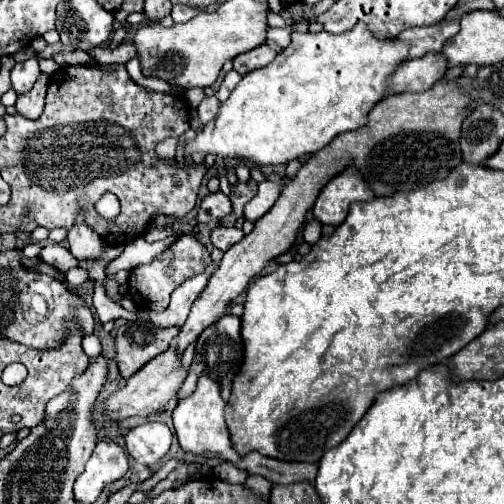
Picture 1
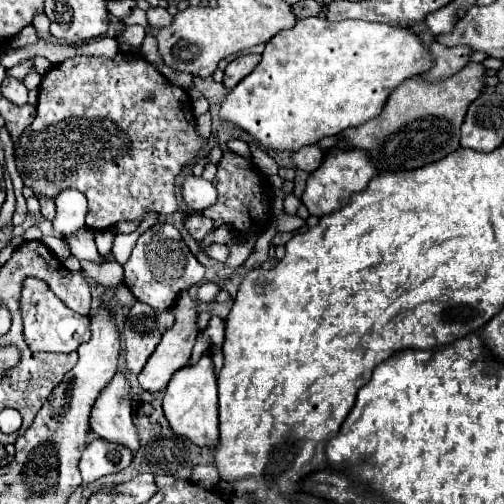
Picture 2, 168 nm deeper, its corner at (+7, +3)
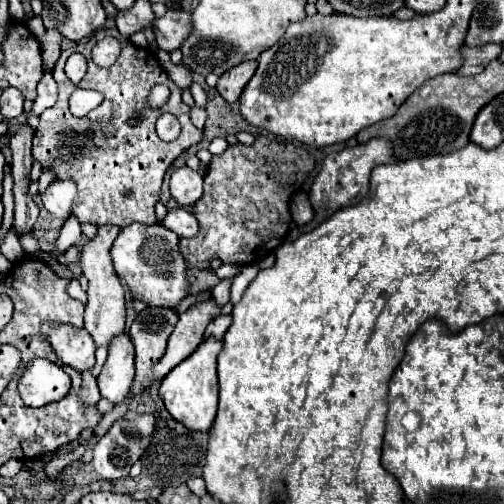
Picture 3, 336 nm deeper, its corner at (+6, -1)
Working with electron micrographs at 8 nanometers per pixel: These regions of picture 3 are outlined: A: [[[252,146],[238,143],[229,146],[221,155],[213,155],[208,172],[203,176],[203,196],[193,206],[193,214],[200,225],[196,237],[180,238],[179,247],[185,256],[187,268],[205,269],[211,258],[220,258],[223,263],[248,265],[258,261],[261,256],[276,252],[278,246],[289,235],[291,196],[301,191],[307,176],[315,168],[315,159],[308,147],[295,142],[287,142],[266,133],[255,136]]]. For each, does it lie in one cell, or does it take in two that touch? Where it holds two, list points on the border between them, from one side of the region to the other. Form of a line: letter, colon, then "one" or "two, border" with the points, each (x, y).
A: one

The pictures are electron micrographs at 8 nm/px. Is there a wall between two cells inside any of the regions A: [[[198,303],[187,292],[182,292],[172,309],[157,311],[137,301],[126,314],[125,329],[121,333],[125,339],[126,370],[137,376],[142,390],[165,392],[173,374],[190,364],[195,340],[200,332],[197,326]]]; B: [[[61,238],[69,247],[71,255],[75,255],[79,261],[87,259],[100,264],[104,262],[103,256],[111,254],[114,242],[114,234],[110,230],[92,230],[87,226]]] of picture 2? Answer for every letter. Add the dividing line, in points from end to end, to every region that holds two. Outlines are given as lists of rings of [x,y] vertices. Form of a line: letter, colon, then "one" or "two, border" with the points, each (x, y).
A: two, border (172, 309), (174, 323), (162, 335), (138, 373), (138, 376)
B: two, border (94, 230), (94, 243), (97, 251), (102, 256)

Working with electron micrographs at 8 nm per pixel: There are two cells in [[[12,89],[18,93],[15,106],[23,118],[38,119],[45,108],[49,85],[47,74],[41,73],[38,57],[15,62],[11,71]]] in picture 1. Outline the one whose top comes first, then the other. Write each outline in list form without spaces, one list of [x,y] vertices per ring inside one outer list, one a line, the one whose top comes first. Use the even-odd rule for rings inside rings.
[[[38,57],[28,58],[23,62],[15,62],[11,71],[12,89],[18,95],[29,92],[37,78],[41,76]]]
[[[41,73],[31,90],[18,96],[15,103],[17,114],[21,114],[23,118],[38,119],[43,114],[45,108],[48,85],[48,75]]]

